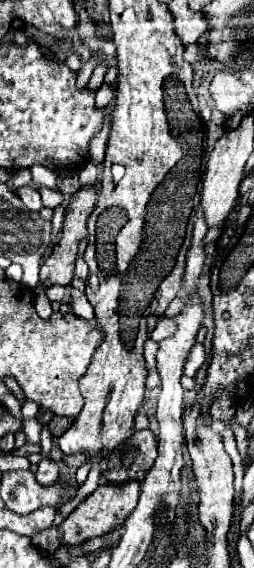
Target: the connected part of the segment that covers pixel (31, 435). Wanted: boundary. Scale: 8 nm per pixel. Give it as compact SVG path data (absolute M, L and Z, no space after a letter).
M22 419L22 431L26 433L26 441L38 445L40 441L40 421L38 419Z

